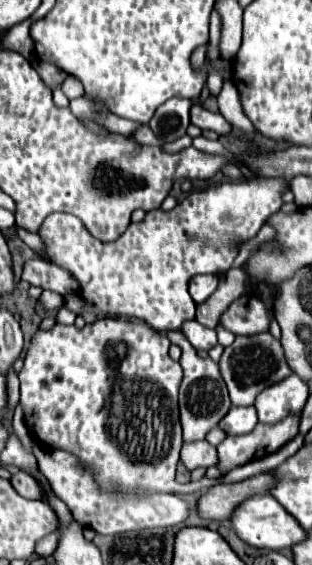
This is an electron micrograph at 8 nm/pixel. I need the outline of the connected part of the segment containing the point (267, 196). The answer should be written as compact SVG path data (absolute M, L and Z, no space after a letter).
M255 174L243 182L225 182L205 192L193 192L173 210L151 210L141 222L131 222L129 228L113 242L101 242L89 232L81 220L71 214L51 214L41 224L39 236L45 246L45 260L51 260L59 268L65 268L77 282L83 298L83 320L93 324L107 316L135 316L149 322L151 328L159 332L179 330L183 322L195 318L195 302L187 292L187 284L195 274L225 274L239 250L239 244L253 238L265 220L283 206L283 194L289 190L289 180L285 178L267 178Z

